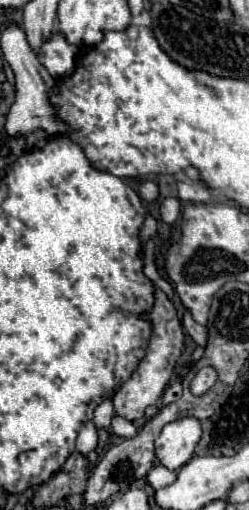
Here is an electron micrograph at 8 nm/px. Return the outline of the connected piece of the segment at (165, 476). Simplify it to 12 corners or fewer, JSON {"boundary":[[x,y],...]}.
{"boundary":[[154,466],[146,480],[154,490],[176,480],[172,470]]}

